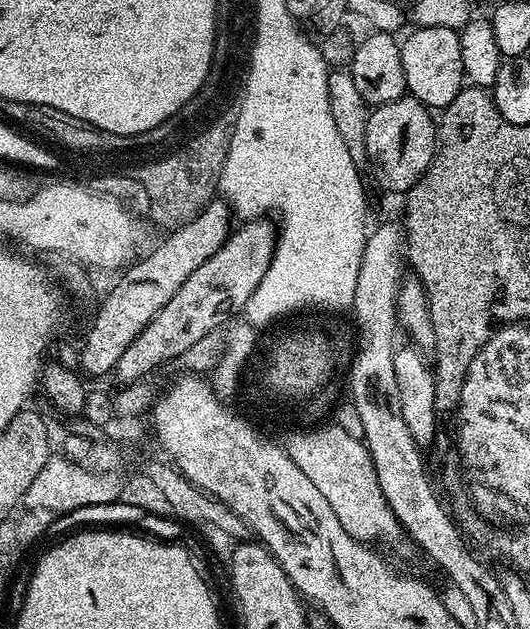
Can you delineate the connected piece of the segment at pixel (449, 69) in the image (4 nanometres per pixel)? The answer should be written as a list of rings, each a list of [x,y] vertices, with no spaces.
[[[418,27],[405,40],[401,40],[402,64],[406,90],[415,99],[431,109],[441,109],[460,93],[464,86],[460,61],[459,32],[443,27]]]

